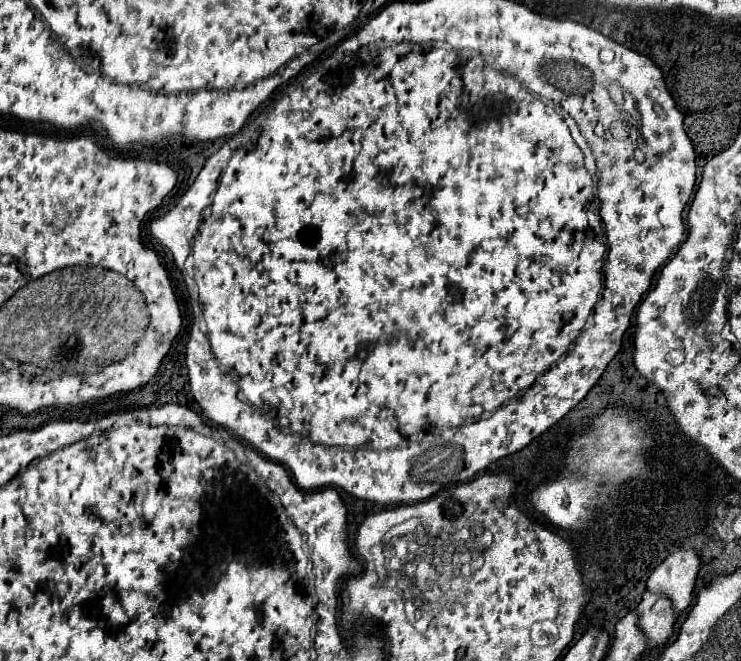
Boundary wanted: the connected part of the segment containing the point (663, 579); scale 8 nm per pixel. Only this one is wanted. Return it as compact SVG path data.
M678 549L650 573L646 585L652 593L666 593L672 599L674 609L682 613L692 601L698 571L698 553L694 549Z

